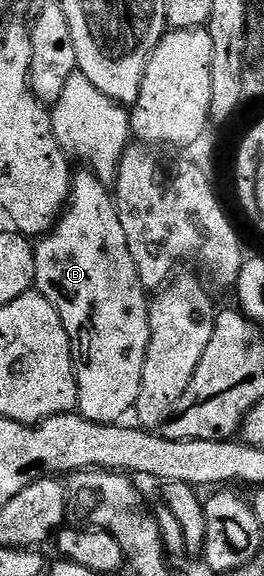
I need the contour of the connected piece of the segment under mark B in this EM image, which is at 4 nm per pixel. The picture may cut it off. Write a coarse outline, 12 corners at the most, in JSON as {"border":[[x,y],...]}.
{"border":[[73,175],[34,285],[68,332],[77,413],[140,396],[150,304],[111,191]]}

